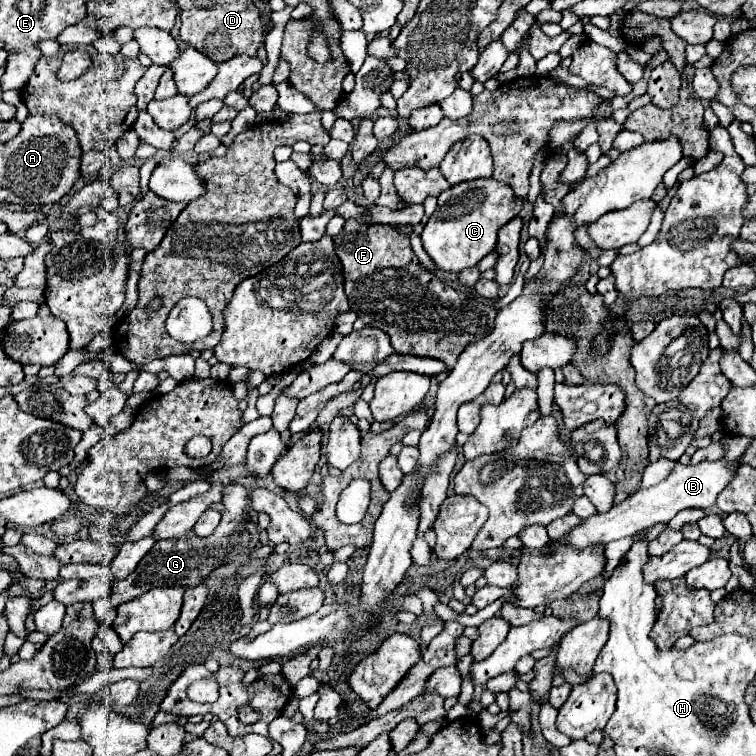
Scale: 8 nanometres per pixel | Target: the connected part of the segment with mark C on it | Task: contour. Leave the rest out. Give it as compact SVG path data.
M494 177L454 185L438 197L438 207L424 225L424 251L442 271L462 271L478 265L484 255L494 251L498 229L514 219L520 211L522 207L516 203L516 193L512 187L504 181L496 181Z

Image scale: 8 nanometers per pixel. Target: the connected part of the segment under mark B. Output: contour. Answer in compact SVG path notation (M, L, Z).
M742 457L734 459L734 461L726 461L726 459L718 459L718 461L702 461L698 465L682 465L676 463L674 469L670 471L670 475L660 481L654 487L648 489L640 489L636 491L630 499L616 503L610 511L606 513L596 513L590 519L586 519L582 525L578 525L576 529L572 529L572 533L568 535L568 543L572 543L574 547L588 547L592 543L610 543L616 539L624 539L630 535L636 535L644 529L654 527L656 523L666 525L678 511L688 509L688 507L700 507L700 509L710 509L716 503L718 493L734 479L738 467L742 465Z

